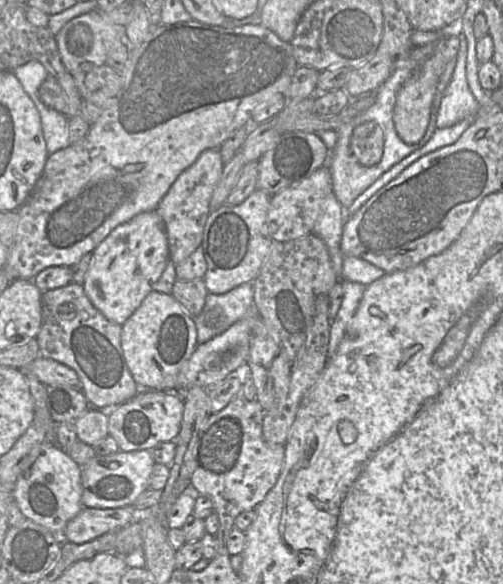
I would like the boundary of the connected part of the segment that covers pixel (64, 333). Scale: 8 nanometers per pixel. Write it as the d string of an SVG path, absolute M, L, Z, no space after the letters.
M71 282L60 288L43 291L41 295L42 324L37 335L39 356L60 362L73 369L80 381L80 390L92 407L105 414L133 398L139 389L121 348L121 325L108 320L87 298L83 285Z

